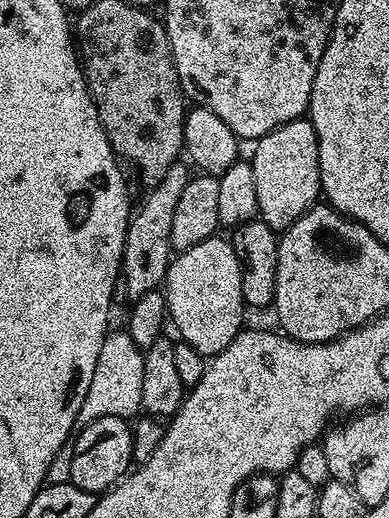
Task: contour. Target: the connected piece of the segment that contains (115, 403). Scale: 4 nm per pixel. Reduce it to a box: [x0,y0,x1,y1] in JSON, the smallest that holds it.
[77,330,143,429]

